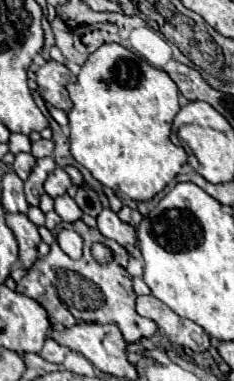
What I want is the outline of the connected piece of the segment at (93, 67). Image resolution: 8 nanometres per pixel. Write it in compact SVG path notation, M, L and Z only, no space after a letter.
M109 43L93 51L77 83L67 85L73 109L69 111L71 155L99 183L135 201L151 201L187 163L183 147L169 139L173 117L179 111L179 89L173 79L145 59Z

